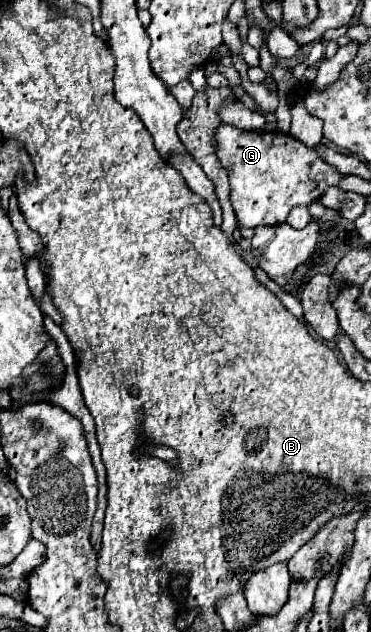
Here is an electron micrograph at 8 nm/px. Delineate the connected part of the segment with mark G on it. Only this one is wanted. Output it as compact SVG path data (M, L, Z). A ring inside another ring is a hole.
M220 124L214 130L214 152L228 172L230 202L240 230L282 224L294 206L308 206L342 178L312 148L278 130L240 130L232 124Z

